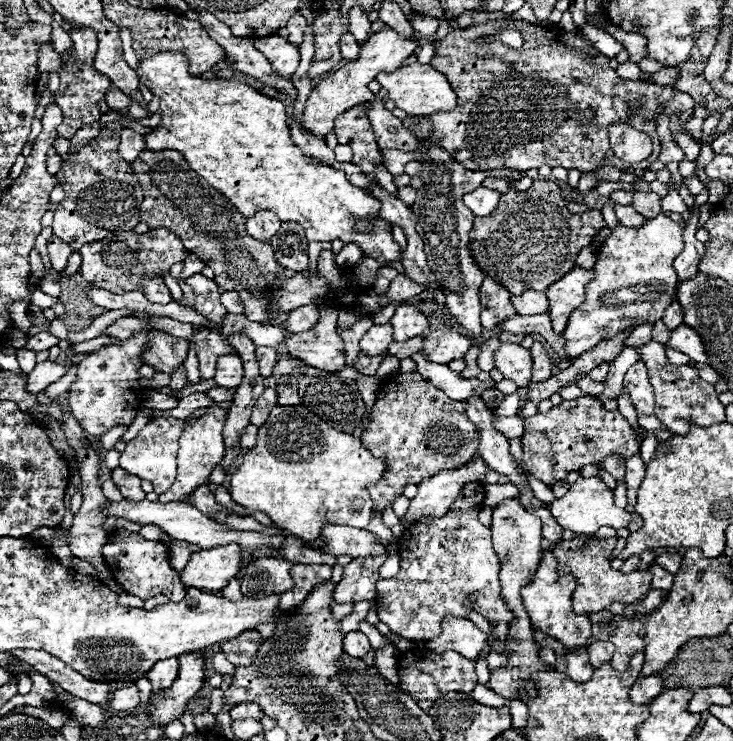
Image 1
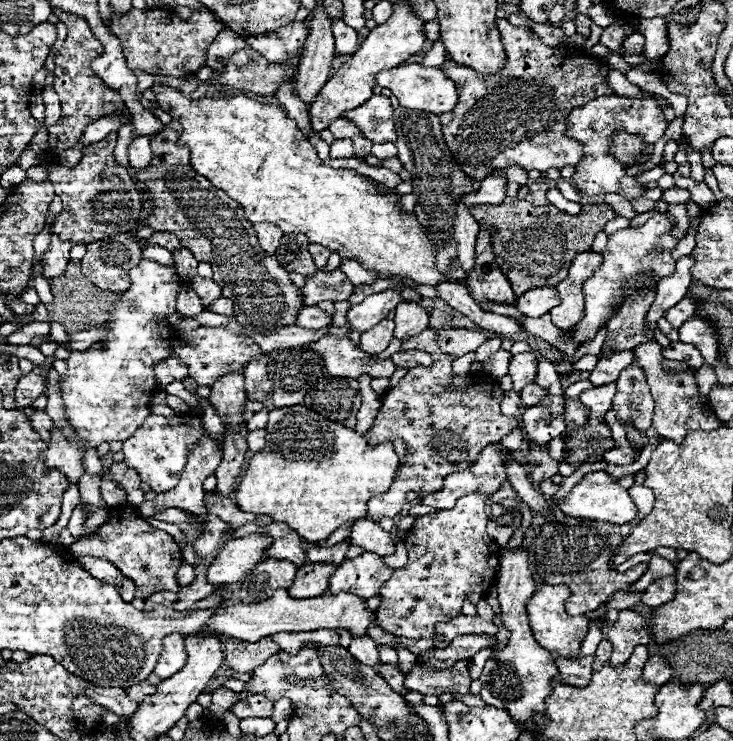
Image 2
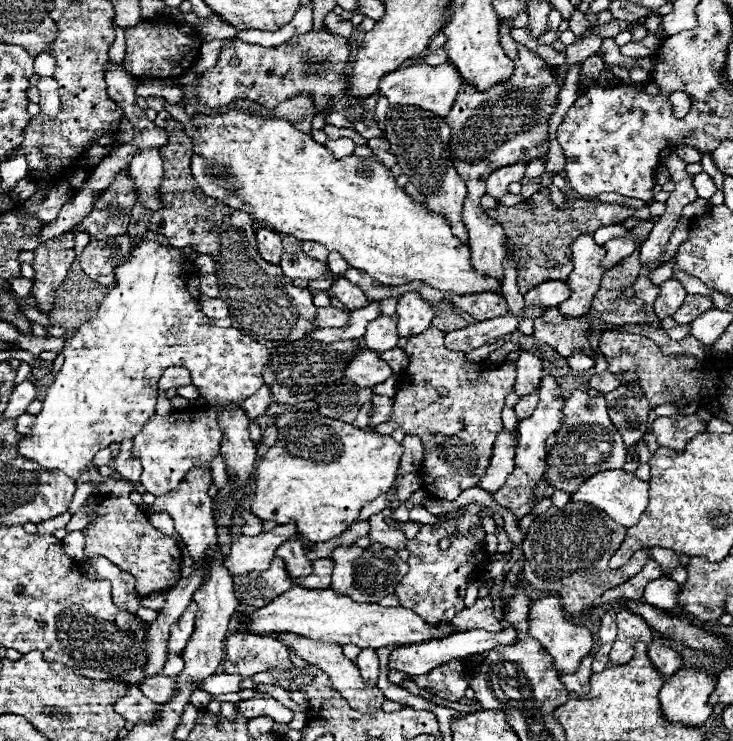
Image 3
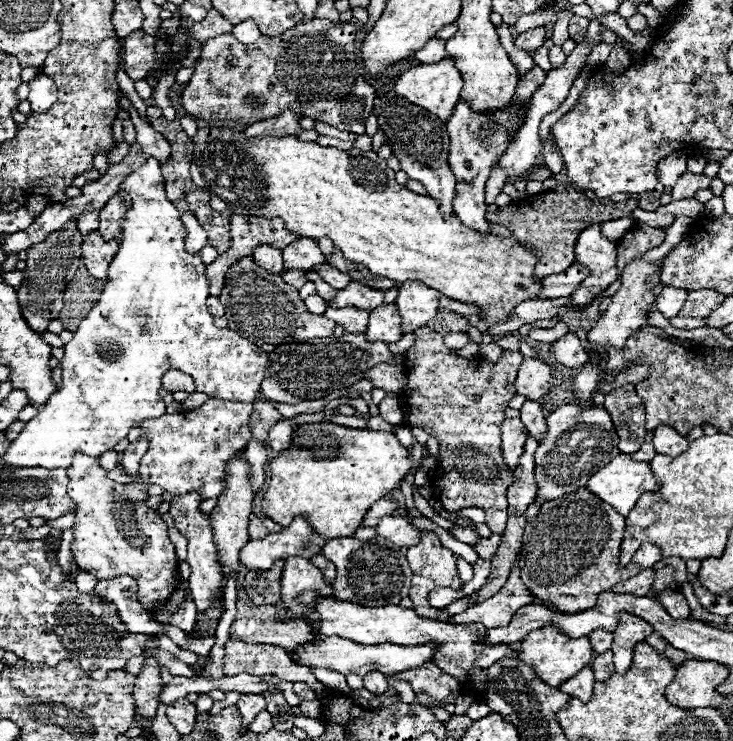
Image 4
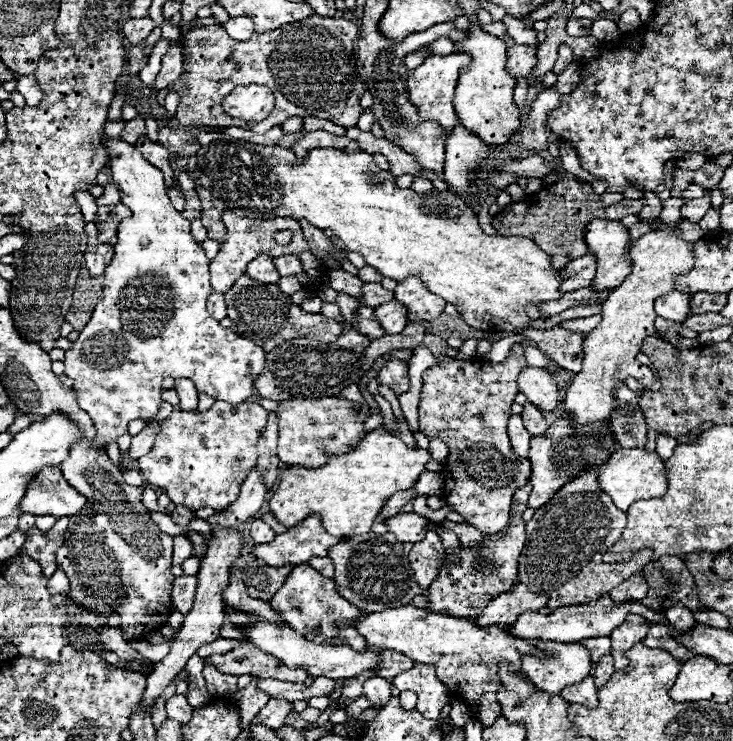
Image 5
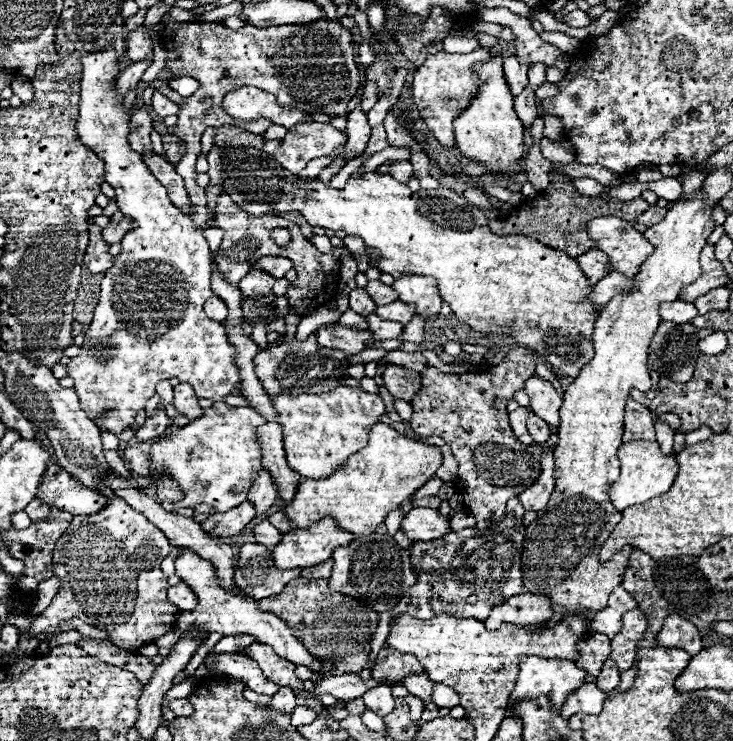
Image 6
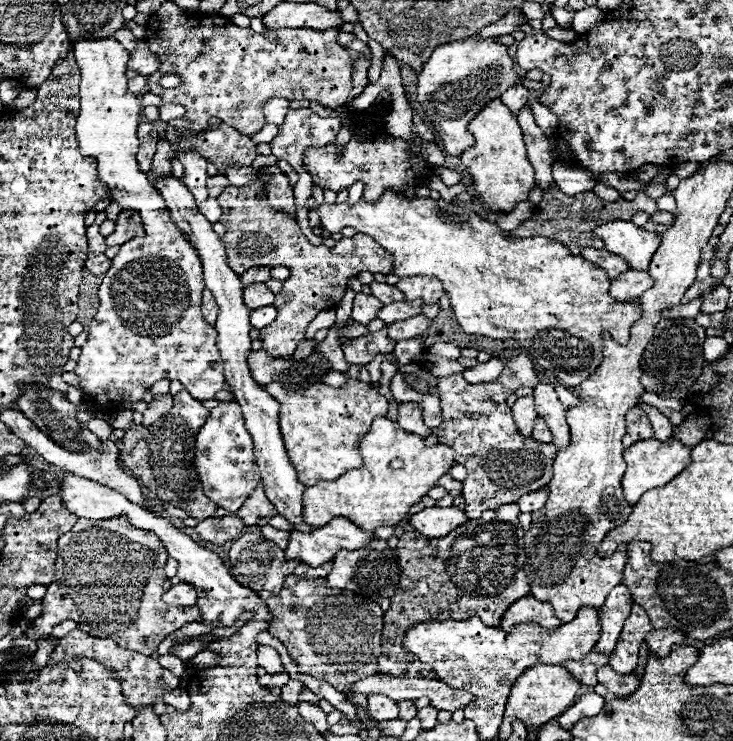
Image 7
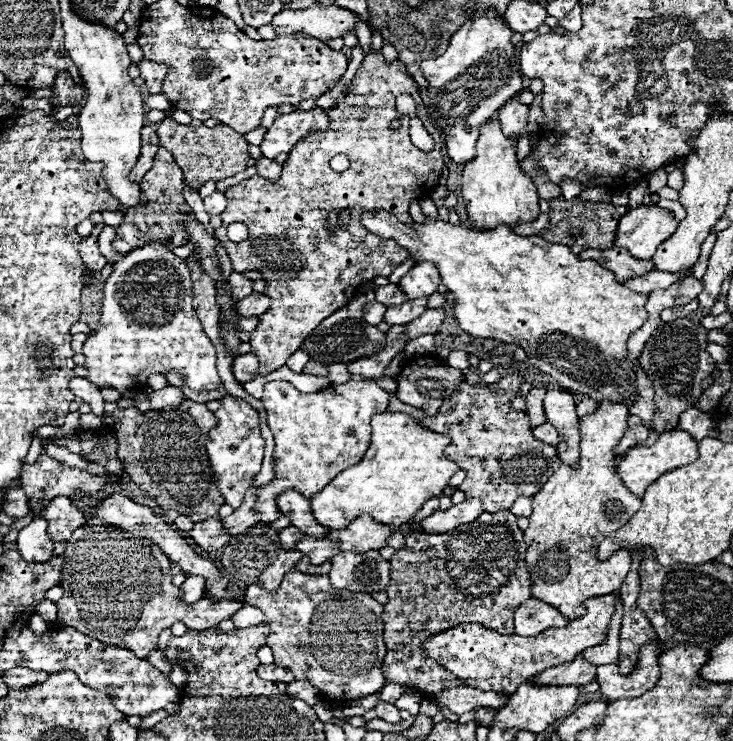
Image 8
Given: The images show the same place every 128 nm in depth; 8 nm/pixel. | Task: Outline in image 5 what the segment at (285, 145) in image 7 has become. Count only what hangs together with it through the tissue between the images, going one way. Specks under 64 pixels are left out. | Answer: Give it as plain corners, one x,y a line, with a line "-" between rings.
324,130
308,132
300,142
294,144
296,160
300,160
300,156
304,156
304,152
308,148
340,148
340,150
344,150
348,144
350,144
350,138
346,138
346,136
334,136

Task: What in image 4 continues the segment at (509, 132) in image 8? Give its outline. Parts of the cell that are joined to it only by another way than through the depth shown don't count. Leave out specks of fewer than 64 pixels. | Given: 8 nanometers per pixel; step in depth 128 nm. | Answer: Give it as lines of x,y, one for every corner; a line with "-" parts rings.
544,26
530,28
530,30
522,32
522,34
518,34
516,46
522,48
522,50
526,50
528,54
532,54
536,48
540,48
544,44
544,40
546,40
546,28

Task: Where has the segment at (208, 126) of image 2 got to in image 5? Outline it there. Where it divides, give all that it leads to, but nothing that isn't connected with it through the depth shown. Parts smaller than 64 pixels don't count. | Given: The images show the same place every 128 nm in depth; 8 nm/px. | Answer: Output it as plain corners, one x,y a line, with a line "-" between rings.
202,132
206,134
206,142
200,146
198,154
196,154
196,170
198,170
198,182
208,188
218,200
222,200
226,204
226,208
230,208
232,212
236,212
238,216
288,216
288,218
294,218
294,220
308,220
312,226
320,228
320,230
332,230
346,246
348,252
356,252
360,254
368,266
376,268
382,276
386,278
392,278
392,280
398,280
402,282
404,278
408,276
420,276
422,282
426,284
426,288
438,296
442,296
446,302
454,304
460,312
462,312
462,318
472,326
472,328
478,328
478,330
486,330
486,332
520,332
524,334
528,340
534,340
538,344
538,348
548,356
552,358
558,366
562,366
564,370
570,370
570,372
580,372
582,368
582,342
584,342
584,334
576,334
576,332
570,332
570,330
562,330
560,326
554,326
552,330
534,330
534,328
528,328
528,322
530,320
536,320
536,318
546,318
546,316
540,316
540,312
536,312
536,304
540,300
554,300
556,296
560,296
560,290
558,290
558,282
560,282
560,270
552,270
552,264
550,264
550,258
546,256
546,252
542,252
530,238
524,238
524,236
488,236
482,232
476,216
472,214
472,210
464,204
464,200
460,200
460,196
456,196
452,190
446,190
446,192
440,192
436,188
424,192
424,194
418,194
414,190
400,190
396,186
396,178
382,170
372,154
368,152
344,152
344,150
336,150
336,148
312,148
308,150
308,156
304,158
304,162
300,164
294,164
296,160
296,154
292,148
282,148
282,146
260,146
260,144
252,144
252,142
232,142
230,138
222,138
222,134
210,134
210,132

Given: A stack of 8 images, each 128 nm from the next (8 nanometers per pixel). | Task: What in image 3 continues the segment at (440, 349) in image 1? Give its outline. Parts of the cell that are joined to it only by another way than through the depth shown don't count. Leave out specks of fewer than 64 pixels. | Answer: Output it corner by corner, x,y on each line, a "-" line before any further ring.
508,314
502,318
490,318
490,320
482,320
476,324
470,324
466,328
458,328
446,334
444,342
446,348
454,350
454,352
472,352
478,346
488,344
488,340
492,338
502,338
506,334
512,334
518,328
518,316

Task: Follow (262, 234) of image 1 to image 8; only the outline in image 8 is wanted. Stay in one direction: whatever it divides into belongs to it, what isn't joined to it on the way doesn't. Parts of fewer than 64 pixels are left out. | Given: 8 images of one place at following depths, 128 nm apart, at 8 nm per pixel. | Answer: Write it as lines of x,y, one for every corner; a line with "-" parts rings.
254,292
254,294
250,294
250,296
236,302
236,310
244,318
262,316
268,308
270,308
270,298
266,294
260,294
260,292

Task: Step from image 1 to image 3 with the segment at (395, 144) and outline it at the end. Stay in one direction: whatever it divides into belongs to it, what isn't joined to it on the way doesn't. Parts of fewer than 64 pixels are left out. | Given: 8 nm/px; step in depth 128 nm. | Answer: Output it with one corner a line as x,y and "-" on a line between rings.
308,32
296,40
290,40
288,44
282,44
280,48
260,48
258,44
246,44
234,38
222,48
218,64
200,76
196,84
196,98
208,108
220,108
242,98
254,100
264,108
276,108
280,102
288,100
288,96
296,96
296,92
308,92
314,96
316,112
320,112
324,104
330,104
328,124
352,128
366,140
380,138
384,132
374,118
378,94
372,94
364,100
348,96
344,84
348,68
352,68
348,56
350,42
340,40
340,36
332,36
330,32

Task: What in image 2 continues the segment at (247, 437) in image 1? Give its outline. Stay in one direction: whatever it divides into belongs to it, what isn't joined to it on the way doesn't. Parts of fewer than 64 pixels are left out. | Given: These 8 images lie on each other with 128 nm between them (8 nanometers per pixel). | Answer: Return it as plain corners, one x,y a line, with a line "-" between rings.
252,430
248,432
248,448
250,452
260,452
260,448
264,448
264,442
266,442
266,430

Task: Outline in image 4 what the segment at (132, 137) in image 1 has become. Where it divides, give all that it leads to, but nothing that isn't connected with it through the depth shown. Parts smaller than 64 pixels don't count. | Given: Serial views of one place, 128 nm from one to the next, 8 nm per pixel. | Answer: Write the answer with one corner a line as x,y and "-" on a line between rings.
148,158
136,172
124,178
120,190
130,194
132,208
126,212
122,244
108,268
102,296
80,322
74,338
64,346
62,382
56,392
40,408
38,416
26,422
20,436
4,454
4,464
8,466
70,468
74,454
96,458
102,452
112,450
116,442
128,436
128,430
134,424
146,418
160,418
164,414
164,402
162,396
158,396
158,390
162,388
160,380
164,372
172,368
190,374
196,382
196,392
204,392
210,398
250,404
260,396
268,352
238,336
230,328
214,326
214,318
206,310
206,298
210,296
208,280
204,276
206,266
202,264
200,254
188,254
184,250
184,226
180,212
166,198
160,162
156,158

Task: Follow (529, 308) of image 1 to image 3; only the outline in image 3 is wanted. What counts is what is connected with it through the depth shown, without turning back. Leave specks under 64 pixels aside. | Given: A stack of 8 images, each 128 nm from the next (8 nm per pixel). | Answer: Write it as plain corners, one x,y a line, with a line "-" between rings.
556,280
556,282
544,282
532,288
528,294
524,294
524,300
526,300
526,306
542,304
544,308
556,308
568,296
570,296
570,288
566,280

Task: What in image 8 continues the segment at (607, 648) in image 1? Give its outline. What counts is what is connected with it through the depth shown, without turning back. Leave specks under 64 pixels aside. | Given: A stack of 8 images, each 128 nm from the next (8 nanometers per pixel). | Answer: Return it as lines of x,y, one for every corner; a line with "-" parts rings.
654,640
640,648
640,658
632,674
621,675
617,664
604,664
598,666
596,682
600,684
600,696
606,700
618,698
638,698
646,690
650,690
660,676
658,658
662,654
662,642

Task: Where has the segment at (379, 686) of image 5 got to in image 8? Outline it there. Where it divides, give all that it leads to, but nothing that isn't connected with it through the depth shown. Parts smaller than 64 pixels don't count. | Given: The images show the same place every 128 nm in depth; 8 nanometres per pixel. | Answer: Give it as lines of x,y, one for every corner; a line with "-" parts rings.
378,702
376,704
376,714
378,714
378,718
382,718
382,720
386,720
386,722
390,722
390,724
398,724
402,718
400,718
400,710
394,706
394,704
388,704
388,702

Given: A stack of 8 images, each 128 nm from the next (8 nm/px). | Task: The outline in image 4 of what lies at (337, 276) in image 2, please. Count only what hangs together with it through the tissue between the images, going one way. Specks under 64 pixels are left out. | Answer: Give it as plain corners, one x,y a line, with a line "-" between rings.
350,282
346,288
342,288
332,301
327,305
331,308
346,308
346,306
356,306
364,310
374,310
376,306
382,306
384,294
380,290
368,288
360,282

